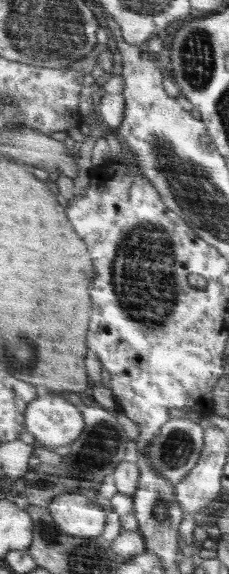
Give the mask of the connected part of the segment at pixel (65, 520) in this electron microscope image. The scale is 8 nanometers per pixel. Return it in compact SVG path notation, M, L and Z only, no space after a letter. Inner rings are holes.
M67 493L55 497L47 506L47 509L53 513L55 523L66 533L79 537L97 537L103 533L105 527L105 511L101 504L95 505L87 499L89 493Z

